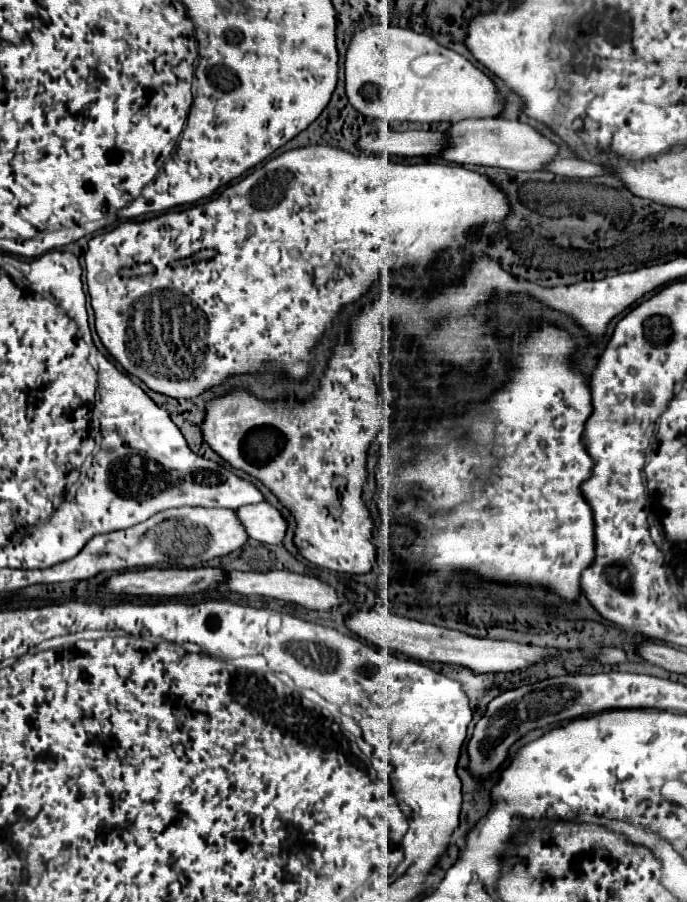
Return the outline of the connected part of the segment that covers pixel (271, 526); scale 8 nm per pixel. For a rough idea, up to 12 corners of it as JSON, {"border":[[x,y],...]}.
{"border":[[269,502],[243,506],[247,534],[281,544],[289,522]]}

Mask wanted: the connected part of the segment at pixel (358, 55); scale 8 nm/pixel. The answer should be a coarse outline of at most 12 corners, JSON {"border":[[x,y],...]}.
{"border":[[377,24],[345,88],[363,116],[455,124],[507,100],[467,58]]}

